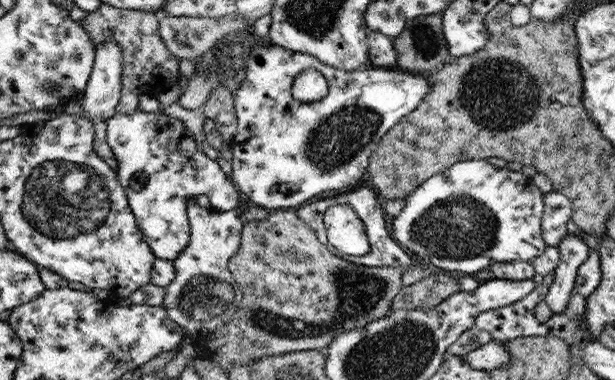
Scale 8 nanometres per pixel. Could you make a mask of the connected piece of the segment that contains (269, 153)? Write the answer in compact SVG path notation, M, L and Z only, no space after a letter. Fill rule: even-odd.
M271 43L247 46L243 58L245 79L234 97L238 129L230 142L231 178L251 205L264 209L296 210L325 191L339 191L365 180L368 165L380 140L411 113L432 89L427 74L372 66L353 71L342 70L325 65L312 54L299 53ZM306 69L316 69L327 79L327 95L319 101L302 103L292 96L294 79Z

